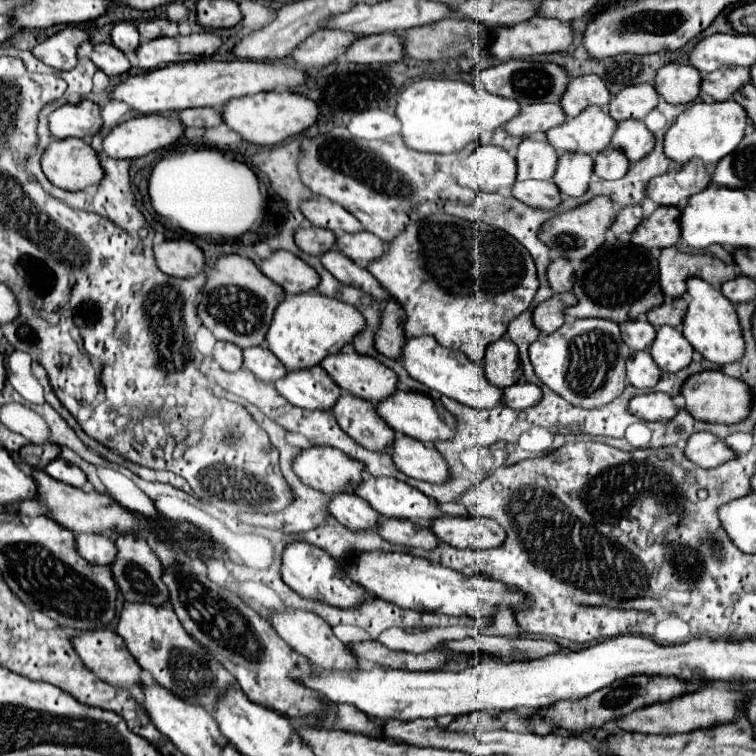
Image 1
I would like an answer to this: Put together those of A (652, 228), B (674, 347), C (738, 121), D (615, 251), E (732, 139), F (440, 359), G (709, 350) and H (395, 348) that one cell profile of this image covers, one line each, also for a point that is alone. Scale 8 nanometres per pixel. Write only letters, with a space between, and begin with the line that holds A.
A
B
C E
D
F
G
H

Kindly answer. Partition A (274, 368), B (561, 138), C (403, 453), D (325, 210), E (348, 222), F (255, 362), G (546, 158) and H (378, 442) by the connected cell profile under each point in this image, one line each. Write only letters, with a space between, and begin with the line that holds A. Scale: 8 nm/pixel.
A F
B
C
D E
G
H

